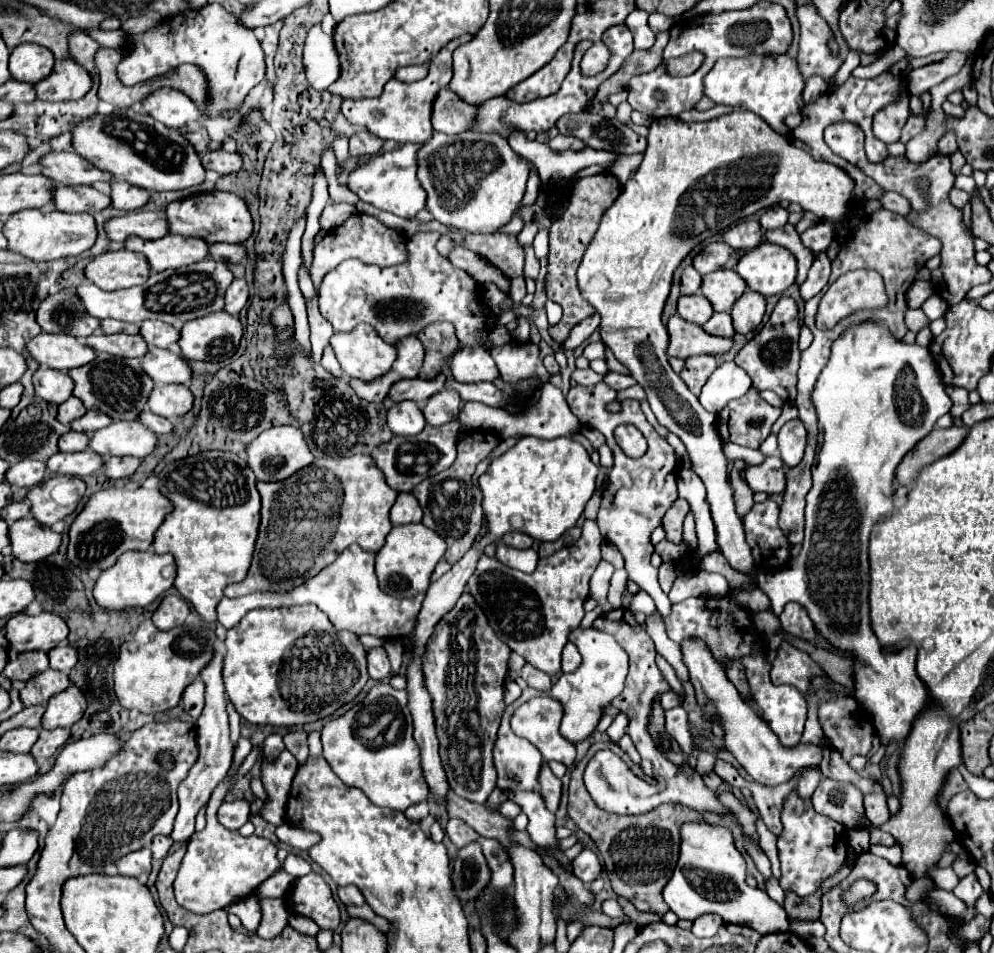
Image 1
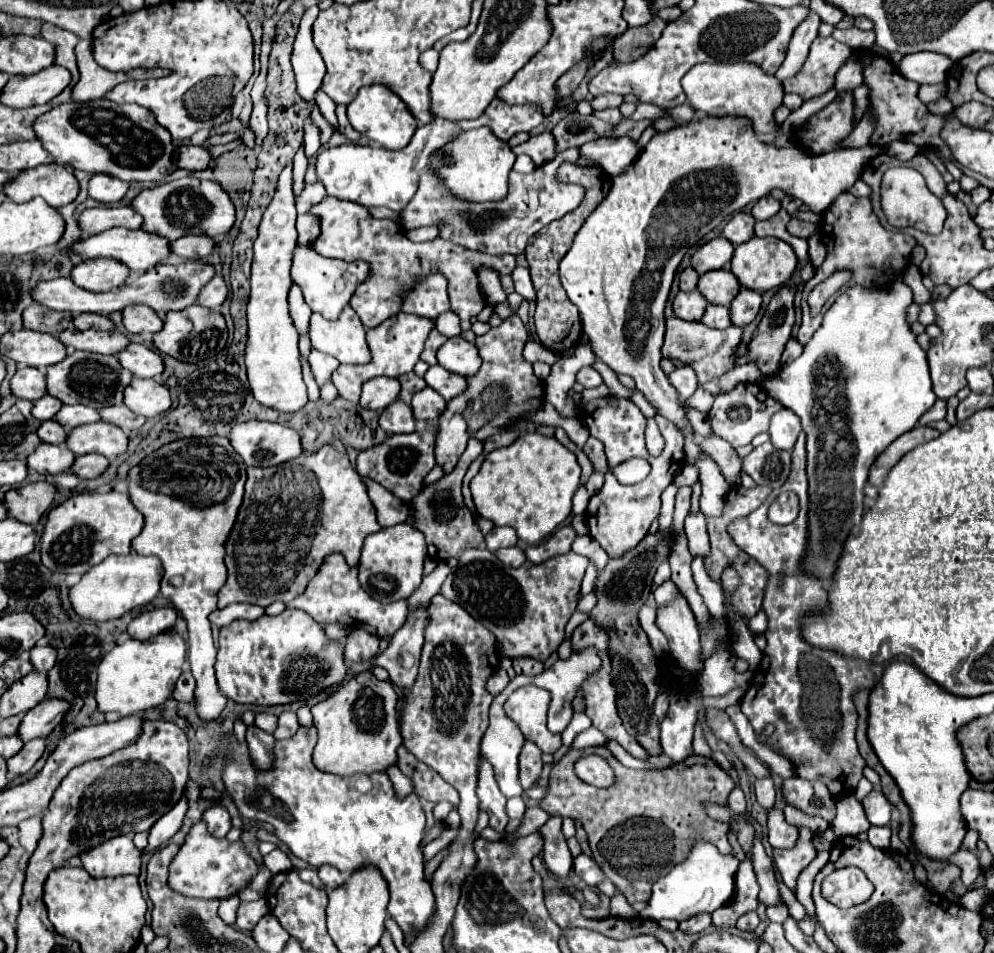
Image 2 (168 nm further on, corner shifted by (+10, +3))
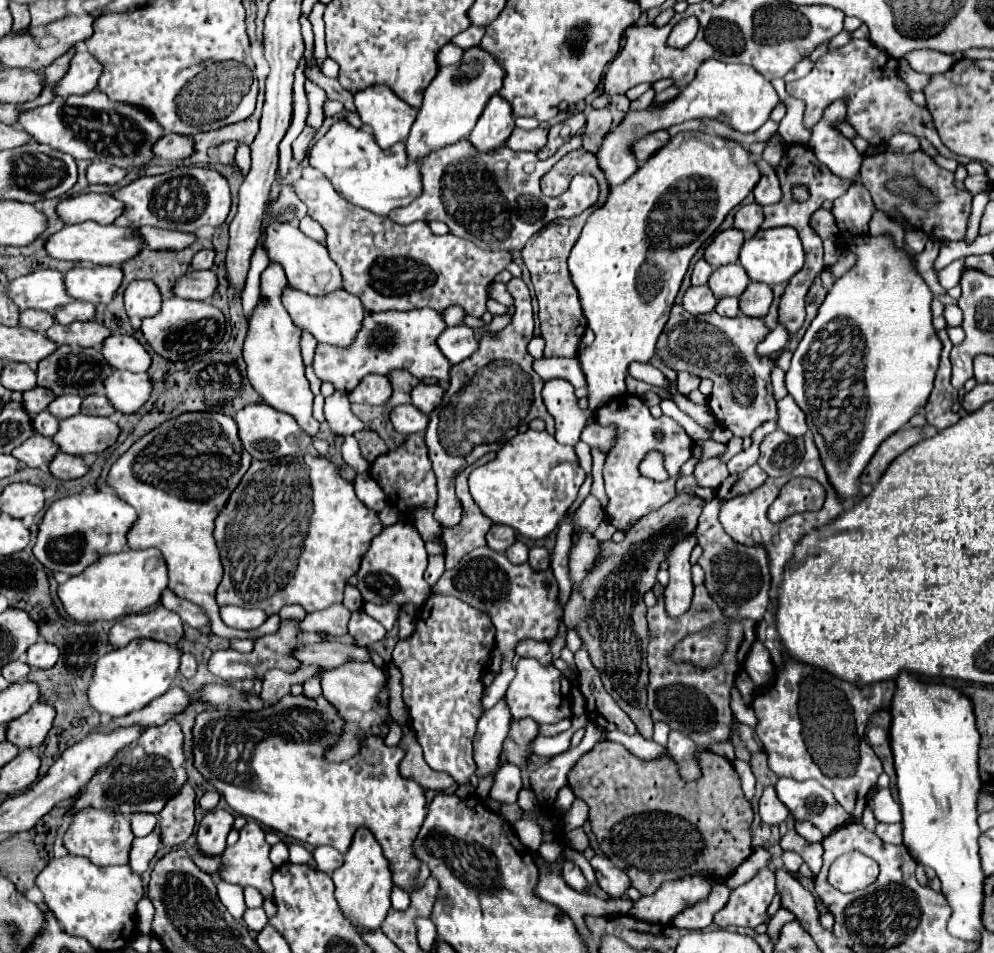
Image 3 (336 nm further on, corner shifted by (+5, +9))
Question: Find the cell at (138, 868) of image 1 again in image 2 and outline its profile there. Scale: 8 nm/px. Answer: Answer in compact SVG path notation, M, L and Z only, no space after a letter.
M123 834L121 838L111 838L109 842L101 842L93 850L81 854L83 866L95 878L107 876L139 876L141 854L133 846L133 834Z

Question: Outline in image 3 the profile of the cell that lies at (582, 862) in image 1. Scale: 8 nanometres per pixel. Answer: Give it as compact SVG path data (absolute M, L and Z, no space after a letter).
M594 856L590 860L598 884L602 886L602 890L606 894L610 894L612 898L622 898L626 896L626 890L630 888L630 878L626 876L626 872L622 872L618 866L614 866L606 856Z

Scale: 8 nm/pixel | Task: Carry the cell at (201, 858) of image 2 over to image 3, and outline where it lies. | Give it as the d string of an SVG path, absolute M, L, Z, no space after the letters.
M200 854L194 856L194 862L198 864L198 868L202 868L204 872L212 874L212 876L218 876L218 870L220 870L220 858L204 858Z

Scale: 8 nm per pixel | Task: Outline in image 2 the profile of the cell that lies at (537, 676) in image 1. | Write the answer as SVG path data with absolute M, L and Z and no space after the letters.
M517 658L513 660L513 668L517 674L525 674L525 676L537 676L543 672L543 664L533 662L533 658Z

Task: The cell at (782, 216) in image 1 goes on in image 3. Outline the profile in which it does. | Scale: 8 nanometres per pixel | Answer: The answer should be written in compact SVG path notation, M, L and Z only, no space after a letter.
M758 160L756 164L758 164L760 172L762 172L756 188L752 190L756 202L762 204L762 206L778 202L782 198L782 190L780 190L780 182L778 182L778 176L776 176L774 168L768 162L764 162L764 160Z

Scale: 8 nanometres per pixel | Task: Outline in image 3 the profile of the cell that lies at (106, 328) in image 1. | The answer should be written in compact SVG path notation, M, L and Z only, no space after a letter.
M72 302L72 304L66 304L62 308L56 308L54 310L54 320L58 324L72 324L76 320L80 322L88 322L92 320L96 314L96 308L94 304L86 304L86 302Z

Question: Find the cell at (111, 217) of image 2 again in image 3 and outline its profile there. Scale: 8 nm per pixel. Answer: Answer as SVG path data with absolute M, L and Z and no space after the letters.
M86 192L70 196L56 206L56 214L64 224L80 224L86 220L98 224L112 224L122 214L122 202L110 194Z

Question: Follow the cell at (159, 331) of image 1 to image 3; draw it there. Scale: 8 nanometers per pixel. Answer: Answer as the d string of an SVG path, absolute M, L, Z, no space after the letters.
M134 280L124 292L124 304L130 318L156 316L160 312L162 294L152 280Z

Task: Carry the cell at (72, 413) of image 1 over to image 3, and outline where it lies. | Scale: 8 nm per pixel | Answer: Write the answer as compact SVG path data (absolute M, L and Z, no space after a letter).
M30 388L26 392L22 392L22 406L30 416L36 416L38 412L46 410L46 406L50 404L50 400L54 398L54 394L46 388Z

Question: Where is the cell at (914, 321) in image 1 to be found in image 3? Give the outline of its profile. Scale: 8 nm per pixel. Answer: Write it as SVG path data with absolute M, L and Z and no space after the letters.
M948 304L944 310L944 318L948 326L960 326L962 324L962 310L956 304Z

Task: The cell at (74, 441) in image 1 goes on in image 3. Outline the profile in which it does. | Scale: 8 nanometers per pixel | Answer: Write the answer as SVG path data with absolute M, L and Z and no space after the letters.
M40 412L38 416L34 416L32 420L32 428L42 434L42 436L54 436L54 432L58 430L58 420L54 420L54 416L50 416L50 412Z

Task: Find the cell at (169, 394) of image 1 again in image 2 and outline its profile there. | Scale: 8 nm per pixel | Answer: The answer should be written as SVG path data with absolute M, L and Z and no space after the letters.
M139 380L133 382L125 390L125 406L129 406L135 414L145 418L153 418L171 410L171 392L165 384L157 380Z

